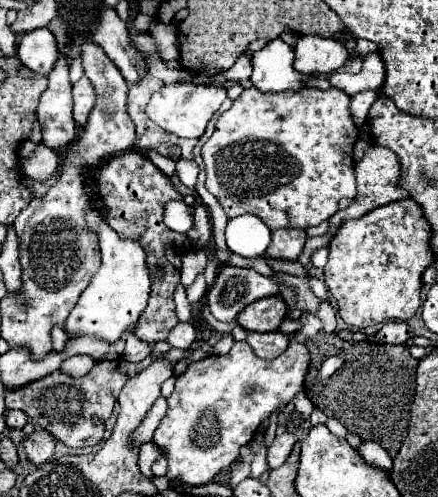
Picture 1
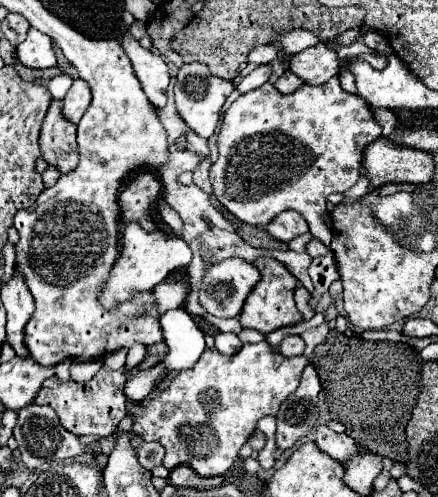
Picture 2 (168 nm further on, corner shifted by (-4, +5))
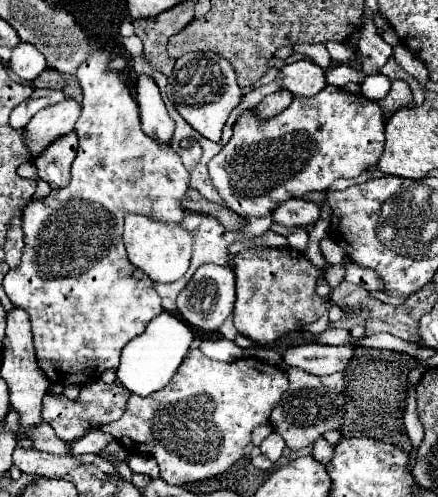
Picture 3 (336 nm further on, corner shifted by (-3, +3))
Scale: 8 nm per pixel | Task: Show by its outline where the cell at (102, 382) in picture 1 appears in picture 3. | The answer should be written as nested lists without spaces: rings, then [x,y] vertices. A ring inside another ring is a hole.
[[[97,380],[97,382],[91,382],[91,384],[85,384],[81,388],[81,394],[75,400],[69,400],[65,396],[55,396],[55,394],[47,394],[43,398],[43,420],[49,422],[55,430],[55,434],[65,440],[65,442],[73,442],[73,440],[79,440],[81,436],[85,436],[91,428],[99,428],[103,424],[111,424],[115,420],[119,420],[123,416],[123,410],[125,410],[125,404],[127,404],[127,398],[129,398],[129,392],[123,390],[123,386],[119,382],[115,384],[105,384],[103,380]]]

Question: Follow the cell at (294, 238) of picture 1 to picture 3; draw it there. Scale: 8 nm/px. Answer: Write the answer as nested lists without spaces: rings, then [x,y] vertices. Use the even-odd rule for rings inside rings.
[[[285,200],[279,208],[271,214],[275,224],[295,228],[301,224],[313,224],[319,220],[319,206],[309,200]]]

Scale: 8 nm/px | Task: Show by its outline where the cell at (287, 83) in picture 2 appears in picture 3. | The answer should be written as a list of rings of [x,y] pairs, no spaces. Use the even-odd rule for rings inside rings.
[[[277,90],[269,96],[265,96],[257,108],[259,108],[259,114],[263,114],[263,118],[271,118],[271,116],[279,114],[285,106],[289,106],[291,100],[293,100],[293,96],[289,90]]]

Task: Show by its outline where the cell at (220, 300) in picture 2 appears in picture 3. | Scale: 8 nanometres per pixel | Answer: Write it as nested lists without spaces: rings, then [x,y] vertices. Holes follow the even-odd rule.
[[[203,264],[197,268],[185,290],[177,296],[177,312],[179,316],[205,332],[217,330],[227,316],[233,314],[237,292],[235,292],[235,270],[231,266],[215,266],[215,264]]]

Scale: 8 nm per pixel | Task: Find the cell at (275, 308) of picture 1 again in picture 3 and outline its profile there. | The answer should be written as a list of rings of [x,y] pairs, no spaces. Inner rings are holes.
[[[247,248],[231,260],[231,266],[235,270],[237,278],[237,300],[235,300],[235,312],[233,322],[239,334],[259,342],[259,344],[271,344],[277,338],[281,338],[287,332],[293,332],[299,322],[311,324],[319,320],[325,312],[325,298],[321,298],[315,292],[315,280],[321,276],[317,268],[305,258],[305,254],[297,252],[295,248]]]

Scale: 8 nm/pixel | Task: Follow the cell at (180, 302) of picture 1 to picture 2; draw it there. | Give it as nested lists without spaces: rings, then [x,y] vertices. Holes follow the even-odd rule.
[[[132,222],[130,230],[124,230],[124,246],[120,252],[120,258],[116,260],[108,284],[102,292],[100,302],[104,304],[104,308],[116,308],[116,304],[130,300],[134,294],[144,292],[144,290],[152,290],[156,284],[160,284],[172,270],[180,270],[186,268],[192,260],[192,252],[188,248],[188,244],[178,238],[172,232],[166,230],[144,230],[140,224]]]

